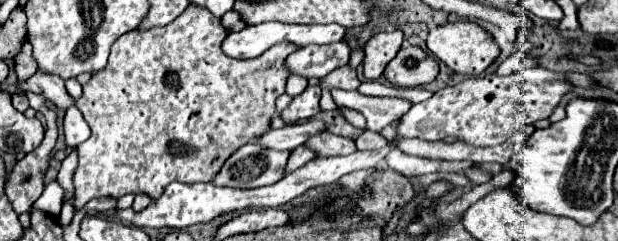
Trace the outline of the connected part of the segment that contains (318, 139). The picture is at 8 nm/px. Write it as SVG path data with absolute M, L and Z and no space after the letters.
M318 133L316 137L310 137L304 147L316 153L316 157L330 157L330 155L346 155L356 151L356 143L346 137L338 137L332 133Z

